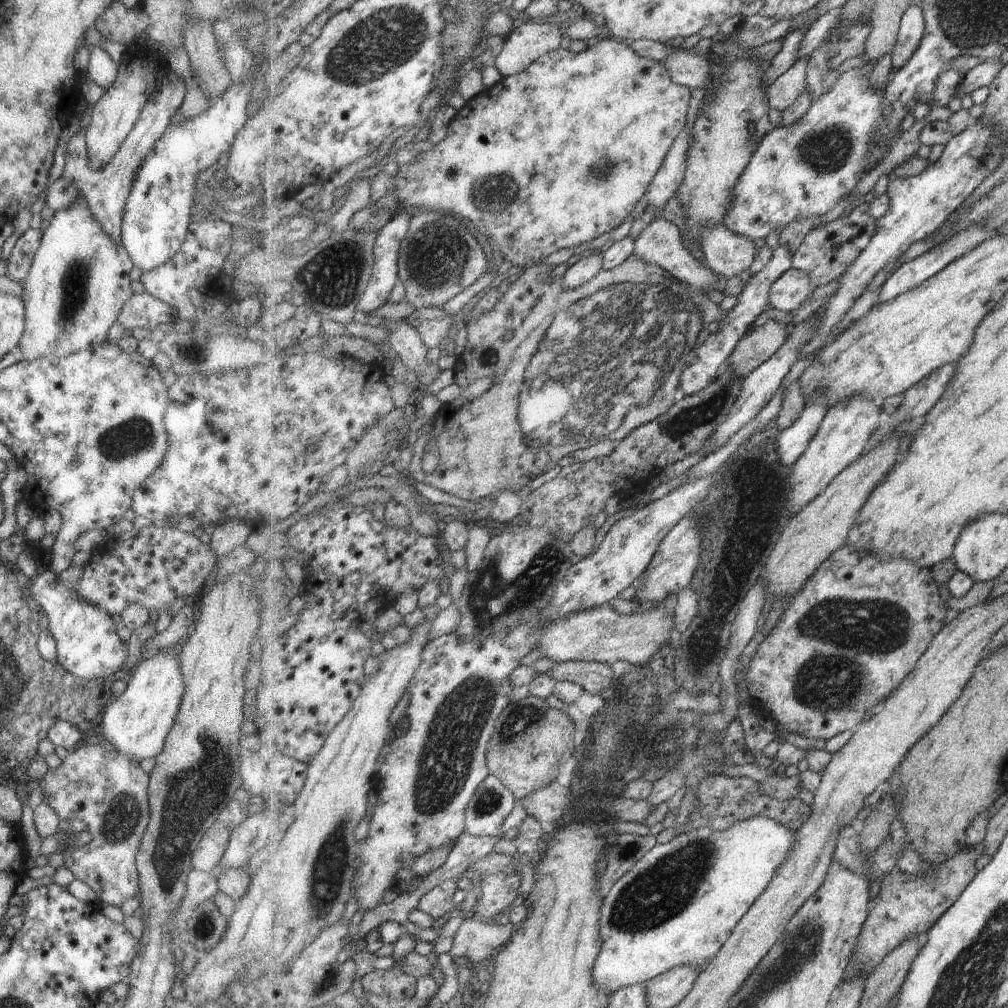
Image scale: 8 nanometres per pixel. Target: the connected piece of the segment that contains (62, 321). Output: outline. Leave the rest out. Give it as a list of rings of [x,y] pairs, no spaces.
[[[81,192],[68,207],[55,211],[42,233],[20,292],[24,325],[16,346],[21,359],[60,359],[71,352],[105,342],[109,326],[132,295],[127,277],[131,267],[125,247],[116,245],[103,232],[87,210]]]

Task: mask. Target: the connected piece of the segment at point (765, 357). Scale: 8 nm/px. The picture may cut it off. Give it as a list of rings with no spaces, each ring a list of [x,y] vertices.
[[[768,320],[739,341],[725,366],[729,366],[742,379],[747,378],[781,350],[790,333],[787,324]]]

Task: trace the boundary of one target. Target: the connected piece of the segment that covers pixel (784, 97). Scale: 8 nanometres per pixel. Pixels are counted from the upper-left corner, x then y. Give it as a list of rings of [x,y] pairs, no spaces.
[[[807,59],[797,61],[768,88],[770,108],[779,111],[792,107],[807,90]]]

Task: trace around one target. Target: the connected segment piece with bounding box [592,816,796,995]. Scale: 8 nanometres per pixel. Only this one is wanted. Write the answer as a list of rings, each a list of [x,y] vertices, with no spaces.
[[[760,816],[746,821],[737,821],[735,826],[724,831],[718,831],[709,827],[703,827],[690,833],[681,832],[677,837],[668,843],[655,845],[651,852],[648,852],[626,875],[623,875],[617,884],[613,886],[613,890],[609,892],[609,896],[605,898],[605,904],[601,908],[601,938],[603,938],[604,946],[601,947],[599,958],[596,960],[595,968],[592,975],[595,977],[596,984],[604,989],[606,993],[611,995],[618,990],[645,984],[647,981],[657,978],[659,975],[669,972],[678,966],[690,966],[691,968],[705,968],[709,964],[709,960],[719,954],[724,944],[728,942],[728,938],[736,930],[741,919],[747,914],[747,911],[756,903],[756,900],[766,891],[766,888],[772,883],[781,864],[787,858],[789,851],[796,846],[796,832],[788,829],[779,821],[773,820],[771,817]]]

